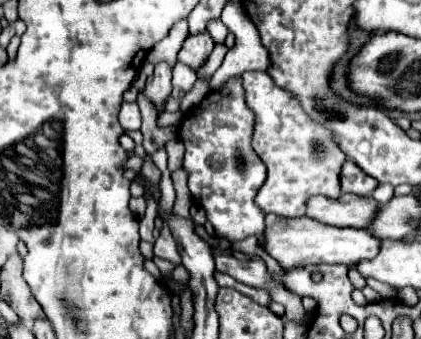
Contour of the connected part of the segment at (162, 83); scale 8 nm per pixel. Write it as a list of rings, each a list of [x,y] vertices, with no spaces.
[[[159,61],[155,63],[153,81],[151,85],[147,85],[147,95],[153,97],[151,101],[155,101],[157,109],[161,111],[161,103],[169,93],[171,93],[171,65],[165,61]]]

